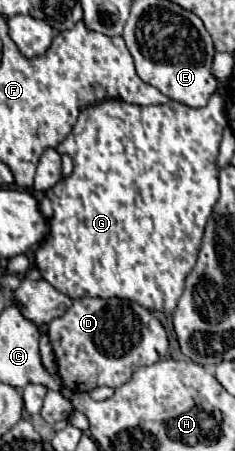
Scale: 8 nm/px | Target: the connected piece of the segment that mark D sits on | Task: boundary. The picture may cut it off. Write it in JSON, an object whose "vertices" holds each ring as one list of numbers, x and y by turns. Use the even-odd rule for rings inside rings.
{"vertices":[[77,298,67,310,63,318,55,318,49,324,47,336,51,340,55,358,57,358,57,372,61,376,61,382,71,392,91,392,97,386,111,386,119,388,123,382,131,378,131,374,143,366,155,364,157,360,165,358,169,340,165,334,165,328,161,322,143,306,131,302,131,300,119,300,119,298]]}

